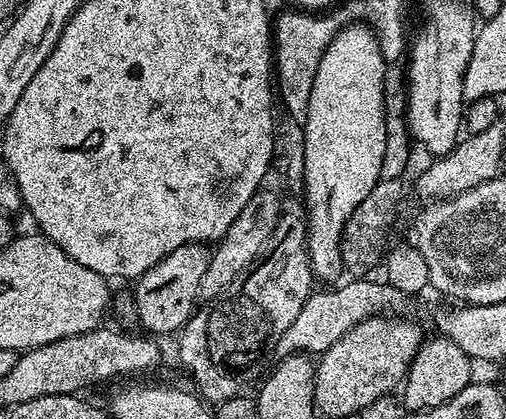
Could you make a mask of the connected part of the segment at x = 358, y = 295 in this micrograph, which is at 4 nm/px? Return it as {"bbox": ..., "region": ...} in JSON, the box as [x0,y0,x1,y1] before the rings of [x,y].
{"bbox":[275,278,405,358],"region":[[[352,278],[348,280],[349,284],[344,284],[341,288],[332,288],[329,292],[313,291],[302,310],[298,310],[298,318],[294,318],[294,322],[290,322],[290,327],[282,334],[282,338],[278,338],[275,355],[283,358],[297,354],[319,354],[330,350],[330,346],[334,346],[334,342],[342,338],[342,334],[346,334],[366,318],[403,313],[405,296],[394,290],[394,286],[374,279]]]}

